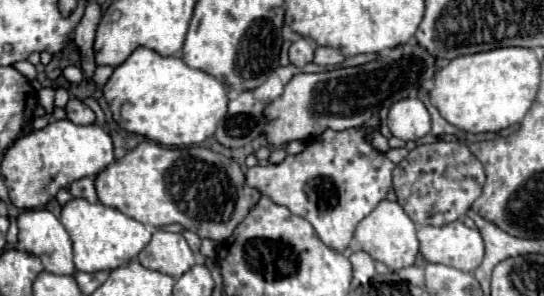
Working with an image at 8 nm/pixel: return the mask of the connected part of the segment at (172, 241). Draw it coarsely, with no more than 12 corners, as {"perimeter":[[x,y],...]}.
{"perimeter":[[155,231],[141,265],[179,279],[197,257],[181,233]]}

